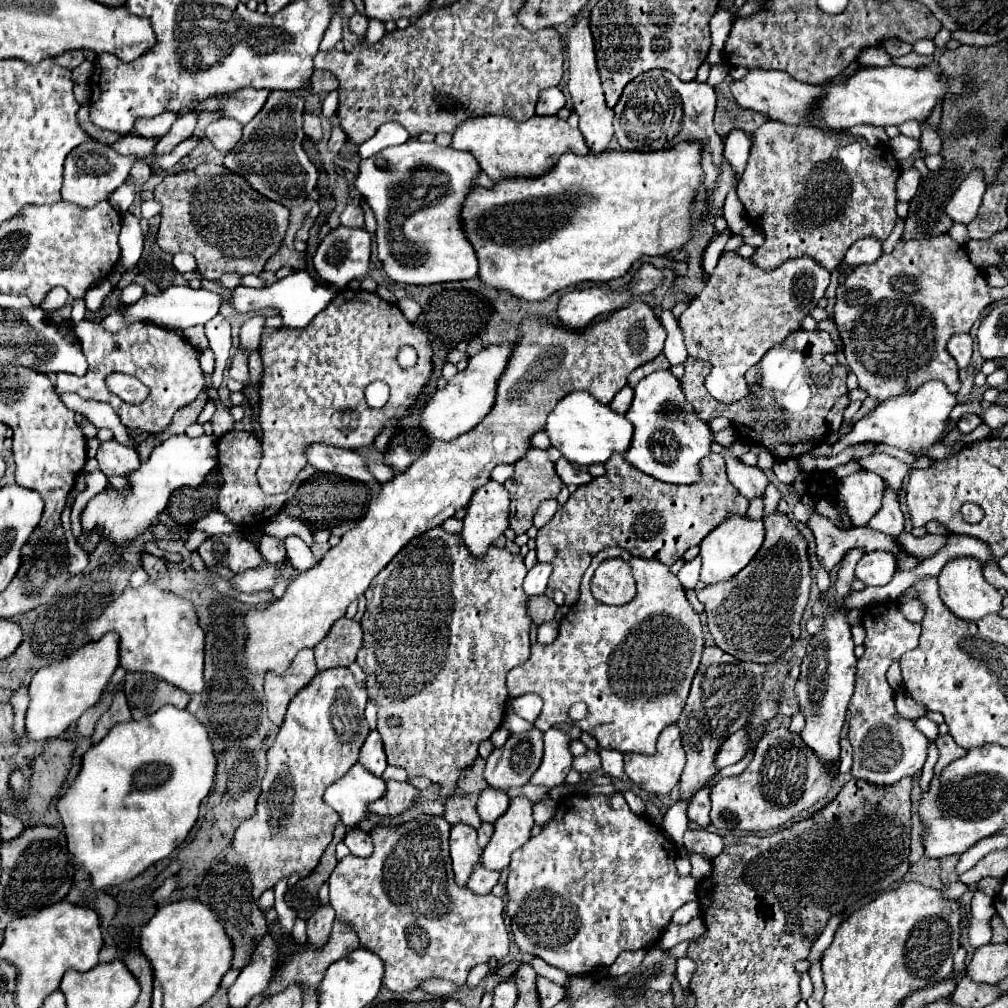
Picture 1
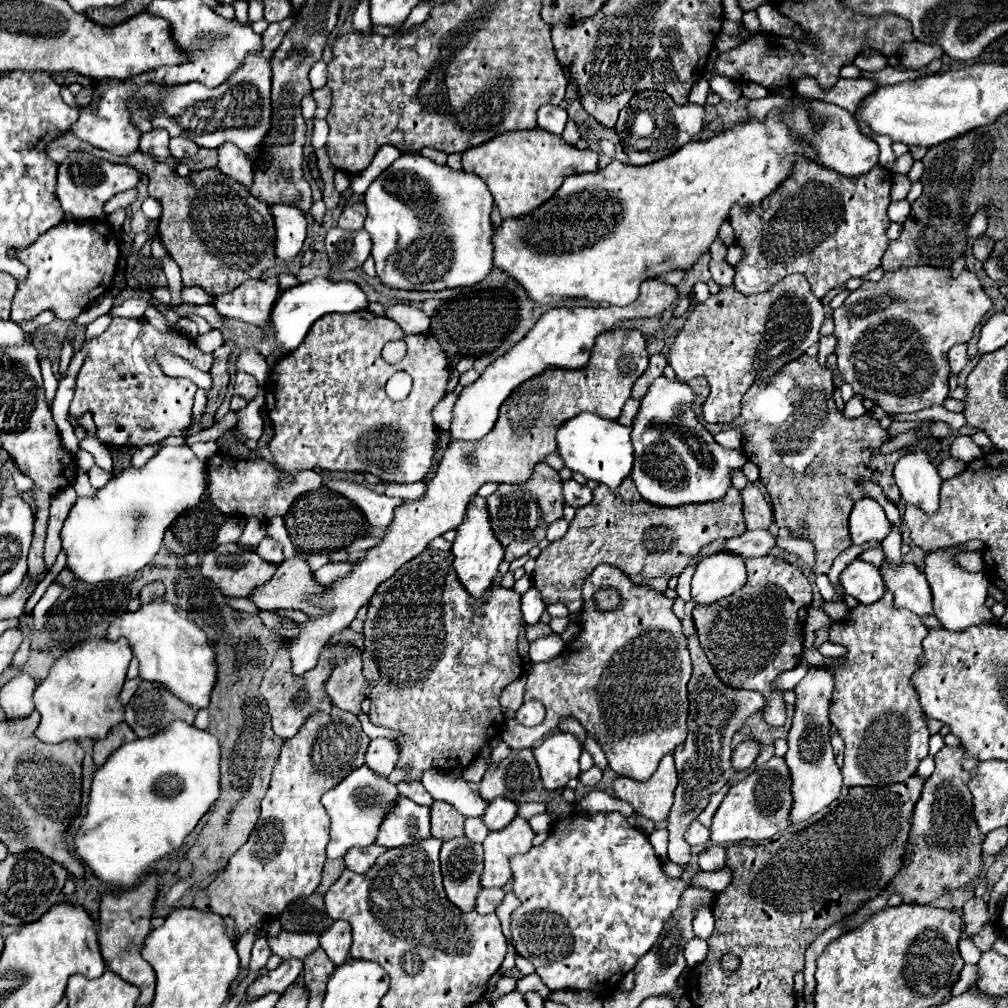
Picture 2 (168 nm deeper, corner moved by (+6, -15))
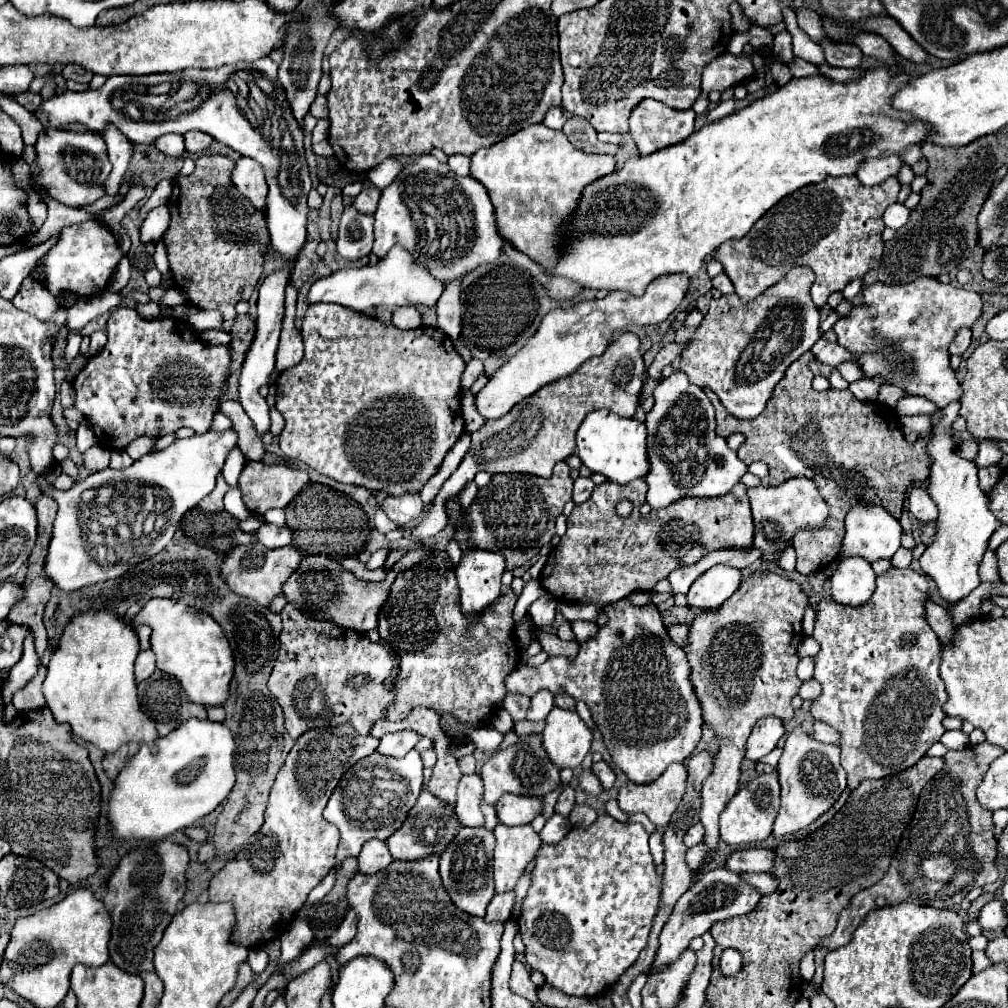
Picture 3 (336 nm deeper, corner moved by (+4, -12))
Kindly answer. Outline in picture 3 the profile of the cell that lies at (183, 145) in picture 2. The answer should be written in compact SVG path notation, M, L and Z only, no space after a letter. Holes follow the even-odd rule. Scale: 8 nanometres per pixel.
M188 131L184 137L186 137L186 151L188 153L198 153L214 141L214 137L210 137L208 133L202 133L202 131Z

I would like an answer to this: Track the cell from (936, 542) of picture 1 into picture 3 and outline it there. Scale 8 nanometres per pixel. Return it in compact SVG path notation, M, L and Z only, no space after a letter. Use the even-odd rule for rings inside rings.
M986 551L984 559L980 563L980 579L988 581L988 583L998 583L1000 581L1000 573L998 573L998 559L994 551Z

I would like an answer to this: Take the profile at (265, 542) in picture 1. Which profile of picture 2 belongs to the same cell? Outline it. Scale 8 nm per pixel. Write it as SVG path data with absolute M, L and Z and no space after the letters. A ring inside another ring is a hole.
M266 536L266 538L258 544L256 554L258 554L262 560L266 560L266 562L270 562L270 564L276 564L276 566L284 560L284 556L282 556L282 546L280 546L278 542L274 542L270 536Z

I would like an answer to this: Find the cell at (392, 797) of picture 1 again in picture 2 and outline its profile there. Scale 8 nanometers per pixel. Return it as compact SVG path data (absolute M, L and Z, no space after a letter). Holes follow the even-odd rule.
M400 796L392 810L384 816L376 844L384 848L408 846L416 840L430 836L430 808L412 802L410 798Z

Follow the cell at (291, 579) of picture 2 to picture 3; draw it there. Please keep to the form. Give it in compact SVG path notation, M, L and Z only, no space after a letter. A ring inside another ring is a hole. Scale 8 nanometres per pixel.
M416 549L408 551L402 561L396 563L396 567L384 581L380 583L370 583L354 577L352 571L344 569L336 559L330 559L326 555L308 555L302 559L302 565L298 567L296 573L290 575L290 579L284 585L284 597L306 617L314 619L326 619L338 623L338 627L354 629L358 633L366 633L376 629L378 625L378 611L386 603L390 595L390 585L395 581L397 575L410 568L412 563L422 561L430 551L428 549Z

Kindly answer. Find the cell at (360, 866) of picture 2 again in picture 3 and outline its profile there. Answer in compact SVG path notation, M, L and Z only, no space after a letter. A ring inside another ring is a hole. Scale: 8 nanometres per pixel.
M374 839L362 847L362 853L358 855L358 863L360 863L360 873L374 875L386 869L392 863L392 857L386 843Z

